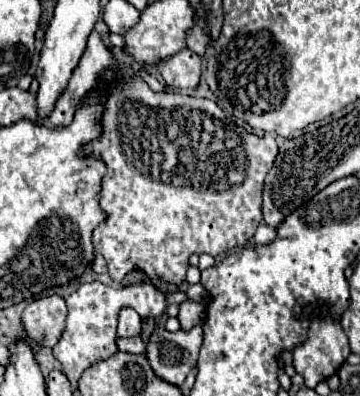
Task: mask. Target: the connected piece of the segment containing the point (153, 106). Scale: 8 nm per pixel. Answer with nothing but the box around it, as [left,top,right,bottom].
[45,30,277,286]

